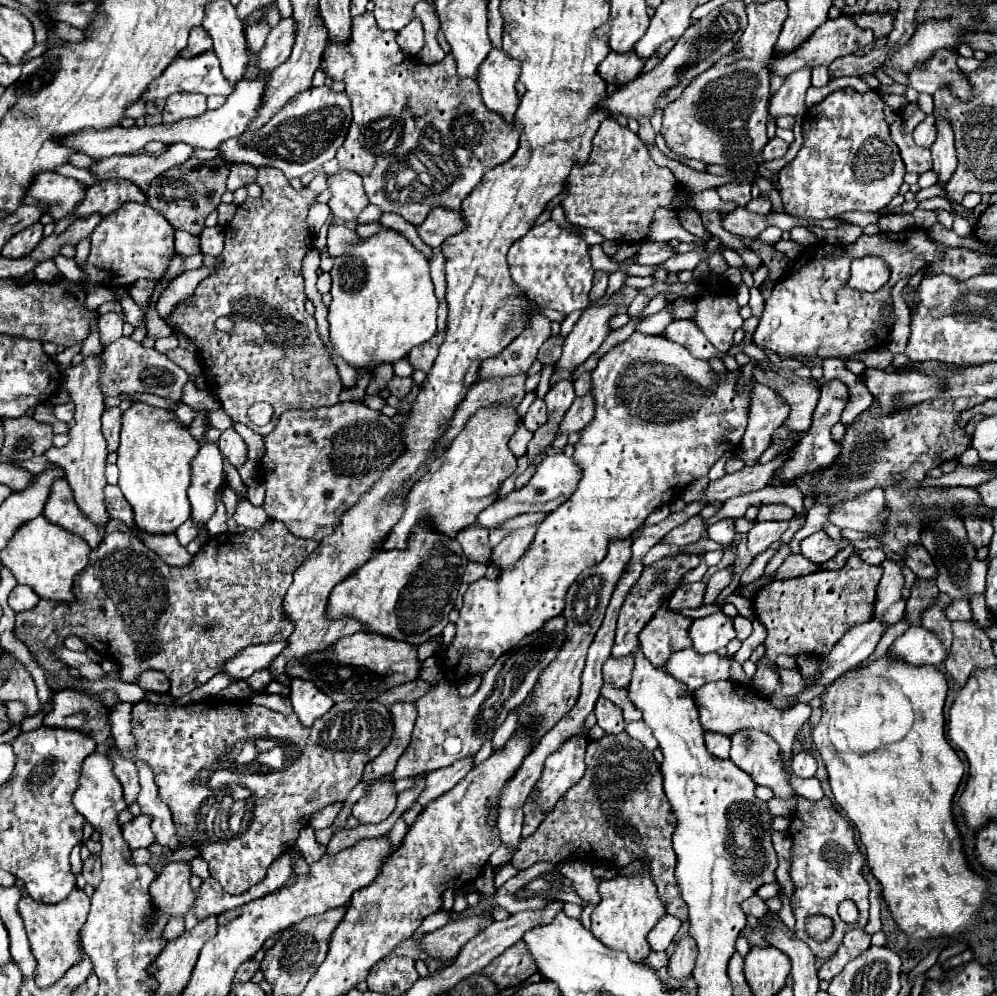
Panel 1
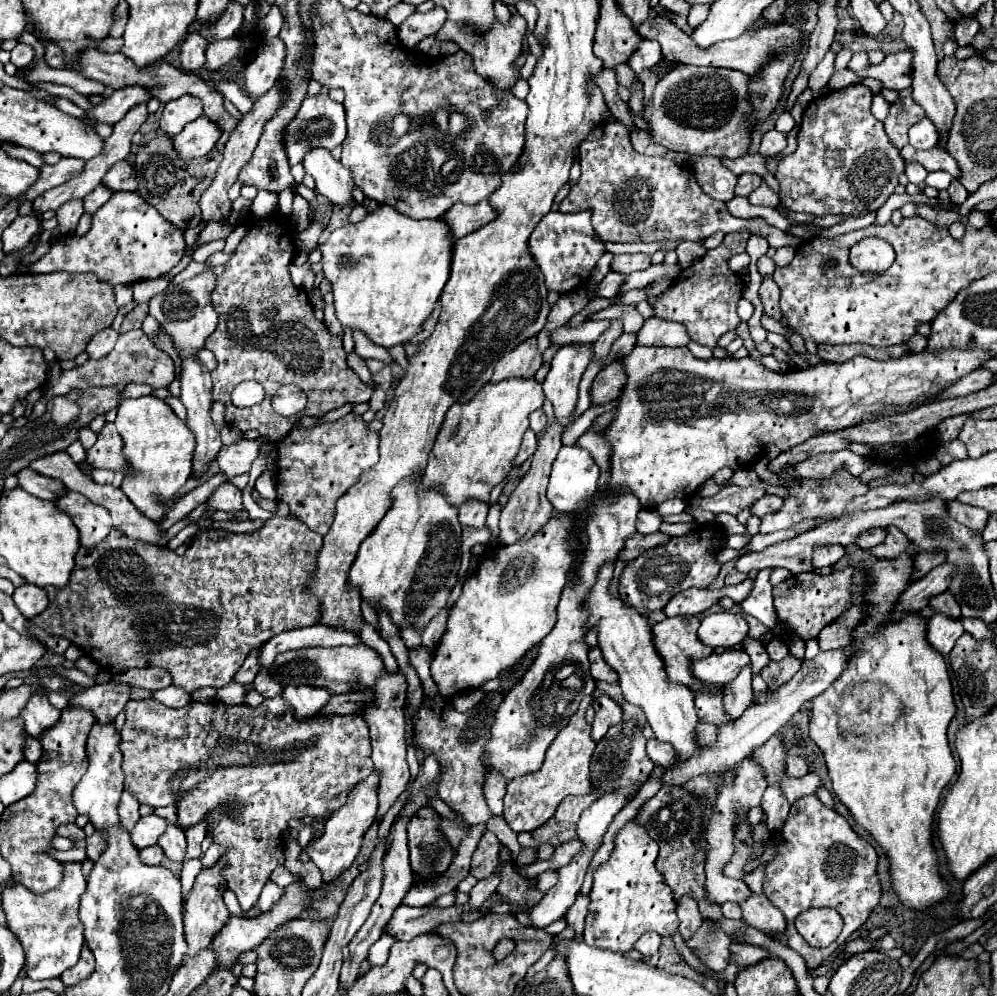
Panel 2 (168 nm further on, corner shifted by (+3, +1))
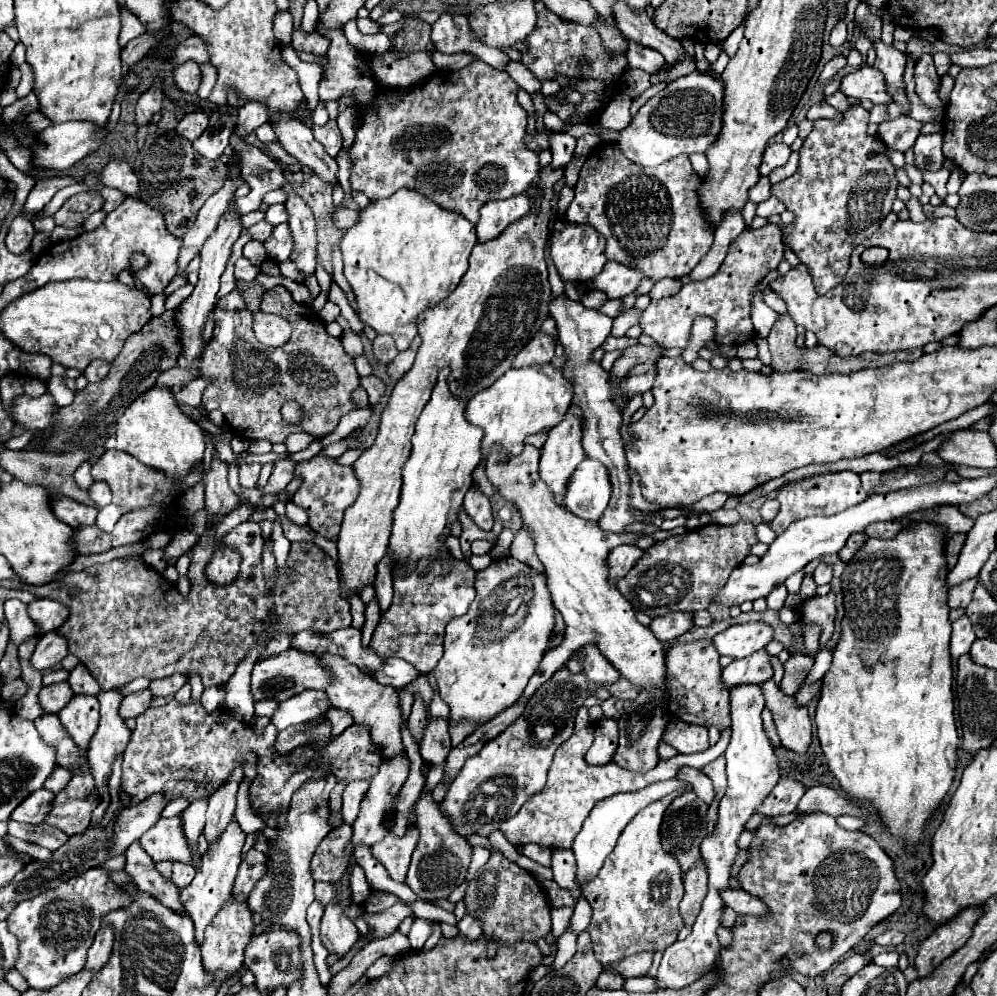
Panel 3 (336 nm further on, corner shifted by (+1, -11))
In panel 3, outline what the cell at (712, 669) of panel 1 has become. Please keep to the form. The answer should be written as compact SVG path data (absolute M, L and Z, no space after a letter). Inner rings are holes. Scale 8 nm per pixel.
M762 649L750 657L736 659L732 661L724 671L722 671L722 681L730 689L734 683L764 683L772 679L774 671L770 665L770 655Z

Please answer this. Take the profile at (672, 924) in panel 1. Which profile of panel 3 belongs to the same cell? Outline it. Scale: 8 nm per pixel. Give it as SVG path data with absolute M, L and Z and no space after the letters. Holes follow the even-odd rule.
M650 951L648 953L636 953L636 955L630 955L630 957L618 961L618 963L604 967L604 971L614 971L614 973L622 975L624 979L642 977L652 967L652 955L654 953L650 953Z

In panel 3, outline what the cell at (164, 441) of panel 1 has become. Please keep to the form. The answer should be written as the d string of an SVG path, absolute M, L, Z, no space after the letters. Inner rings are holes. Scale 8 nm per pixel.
M150 387L116 423L116 449L130 453L148 467L162 469L170 479L184 479L204 455L204 431L176 403L170 387Z

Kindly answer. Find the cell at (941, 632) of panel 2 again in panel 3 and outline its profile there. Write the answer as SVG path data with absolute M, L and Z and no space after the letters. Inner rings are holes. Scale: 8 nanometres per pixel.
M964 615L960 619L956 619L952 623L952 641L950 641L950 653L952 653L952 659L958 659L960 655L968 653L970 651L970 645L974 643L976 635L974 635L974 629L972 629L972 623L970 619Z

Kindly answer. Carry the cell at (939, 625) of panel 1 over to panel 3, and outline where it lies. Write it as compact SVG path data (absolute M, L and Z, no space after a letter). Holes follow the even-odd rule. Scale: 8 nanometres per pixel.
M978 577L974 579L968 579L956 587L950 587L950 593L948 593L948 605L950 609L958 609L958 607L966 607L970 601L972 601L972 593L978 585Z

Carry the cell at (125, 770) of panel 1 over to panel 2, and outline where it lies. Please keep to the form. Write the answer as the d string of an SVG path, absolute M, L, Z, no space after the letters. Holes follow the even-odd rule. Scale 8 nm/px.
M122 791L118 815L120 815L120 821L124 823L124 827L126 827L128 831L130 831L130 829L134 827L134 823L140 819L138 807L140 807L140 803L136 801L136 797L134 797L130 791Z

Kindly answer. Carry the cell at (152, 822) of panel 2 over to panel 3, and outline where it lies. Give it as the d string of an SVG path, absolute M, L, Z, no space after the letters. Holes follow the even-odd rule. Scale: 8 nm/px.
M174 815L170 819L160 819L152 829L148 829L140 839L142 849L158 861L180 861L192 863L192 847L184 835L182 815Z

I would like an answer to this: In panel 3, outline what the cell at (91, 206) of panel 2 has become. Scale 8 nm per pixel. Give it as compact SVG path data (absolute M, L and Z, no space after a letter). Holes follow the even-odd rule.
M104 187L100 193L102 193L102 197L106 199L106 203L104 203L104 207L102 207L106 213L114 211L114 209L126 199L126 195L124 195L122 191L118 191L118 189L108 189L108 187Z

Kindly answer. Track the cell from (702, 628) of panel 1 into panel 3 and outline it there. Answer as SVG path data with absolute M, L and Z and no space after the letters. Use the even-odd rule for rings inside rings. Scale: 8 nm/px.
M752 621L752 623L732 625L726 631L714 635L712 641L720 655L742 659L764 649L772 639L774 639L774 629L768 623Z

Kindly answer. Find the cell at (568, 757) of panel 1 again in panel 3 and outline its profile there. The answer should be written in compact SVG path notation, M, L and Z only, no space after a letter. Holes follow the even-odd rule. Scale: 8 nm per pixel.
M580 707L576 713L576 727L574 733L568 741L564 741L556 755L554 755L554 763L548 771L548 783L544 787L544 791L540 791L538 795L534 795L528 803L522 805L522 809L508 821L504 821L500 825L500 831L504 833L504 837L512 843L512 845L526 845L526 843L538 843L544 847L556 847L556 849L570 849L574 837L578 835L584 819L590 815L592 807L614 795L620 791L638 791L644 789L650 783L656 781L666 781L666 779L674 779L678 775L678 771L682 767L696 767L702 769L706 763L714 761L716 757L720 757L726 747L728 747L728 739L730 735L722 735L720 741L710 747L704 753L696 753L696 755L676 755L672 759L660 759L658 765L646 773L636 773L636 771L628 771L616 763L608 763L602 767L592 767L584 761L586 749L590 749L594 739L594 723L588 719L588 709Z

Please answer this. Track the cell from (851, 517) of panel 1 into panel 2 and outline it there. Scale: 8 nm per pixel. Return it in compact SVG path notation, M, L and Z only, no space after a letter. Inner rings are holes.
M842 471L840 475L832 477L832 479L820 479L820 481L812 481L812 479L802 479L794 485L788 487L790 493L796 493L796 497L788 497L784 501L784 507L772 515L766 515L762 517L762 523L760 523L760 533L766 535L766 533L772 533L772 531L780 531L780 529L788 529L792 527L794 523L802 521L802 519L838 519L846 513L846 507L848 503L858 497L858 495L864 495L868 493L868 485L860 483L856 477L848 477L846 471Z

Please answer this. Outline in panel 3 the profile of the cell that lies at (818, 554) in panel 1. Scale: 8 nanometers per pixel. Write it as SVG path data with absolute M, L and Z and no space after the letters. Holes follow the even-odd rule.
M820 563L820 565L816 567L816 571L814 571L814 581L816 581L816 585L826 585L826 583L830 583L830 581L832 581L832 567Z

